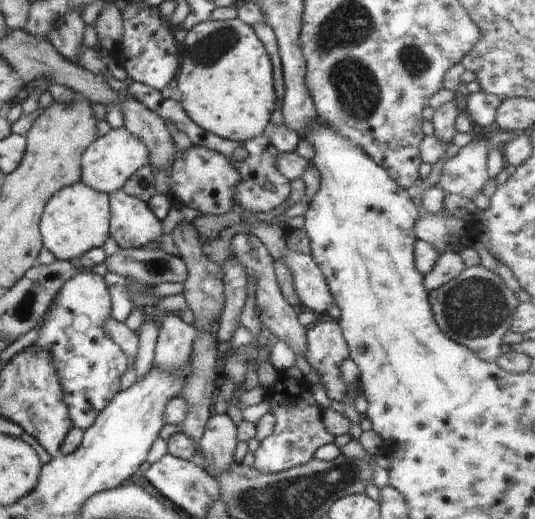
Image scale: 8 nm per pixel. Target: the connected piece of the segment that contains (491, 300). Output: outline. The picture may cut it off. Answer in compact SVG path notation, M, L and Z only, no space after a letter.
M482 264L476 265L475 268L465 267L461 274L458 274L453 280L442 284L435 290L428 291L429 304L433 311L433 316L438 327L453 342L458 342L469 348L478 355L481 360L495 362L501 353L501 340L510 330L511 320L515 316L515 309L519 306L519 301L515 293L505 285L503 279L496 272L485 270Z

